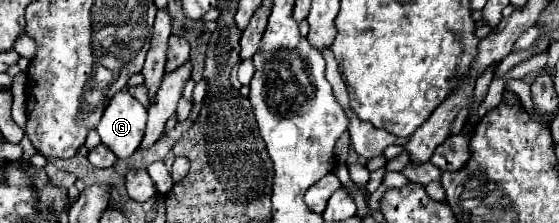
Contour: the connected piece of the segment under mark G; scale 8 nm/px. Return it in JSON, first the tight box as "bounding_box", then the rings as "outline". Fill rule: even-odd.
{"bounding_box":[97,90,147,158],"outline":[[[127,90],[117,92],[105,108],[97,132],[101,142],[117,156],[129,158],[141,144],[147,124],[147,110],[129,96]]]}

